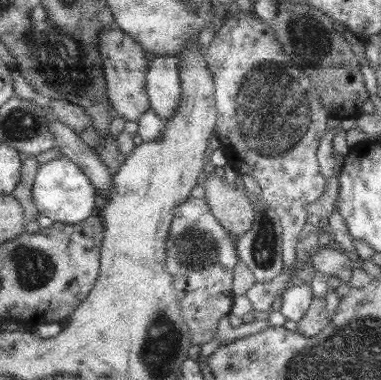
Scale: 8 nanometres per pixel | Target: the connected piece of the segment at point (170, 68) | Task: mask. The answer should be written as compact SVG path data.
M155 57L150 61L148 70L146 87L151 108L162 119L173 119L183 97L180 57Z

